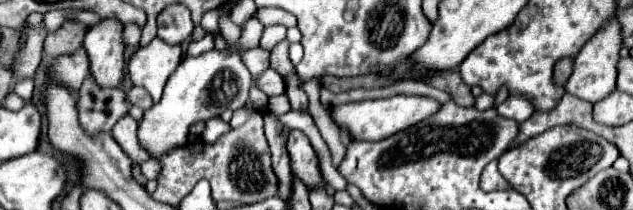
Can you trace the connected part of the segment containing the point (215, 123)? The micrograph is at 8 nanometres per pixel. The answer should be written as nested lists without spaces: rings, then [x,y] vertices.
[[[216,116],[216,118],[208,118],[208,122],[204,122],[204,132],[202,132],[202,140],[204,142],[214,142],[214,140],[218,140],[222,134],[226,134],[230,130],[230,126],[220,118],[220,116]]]

